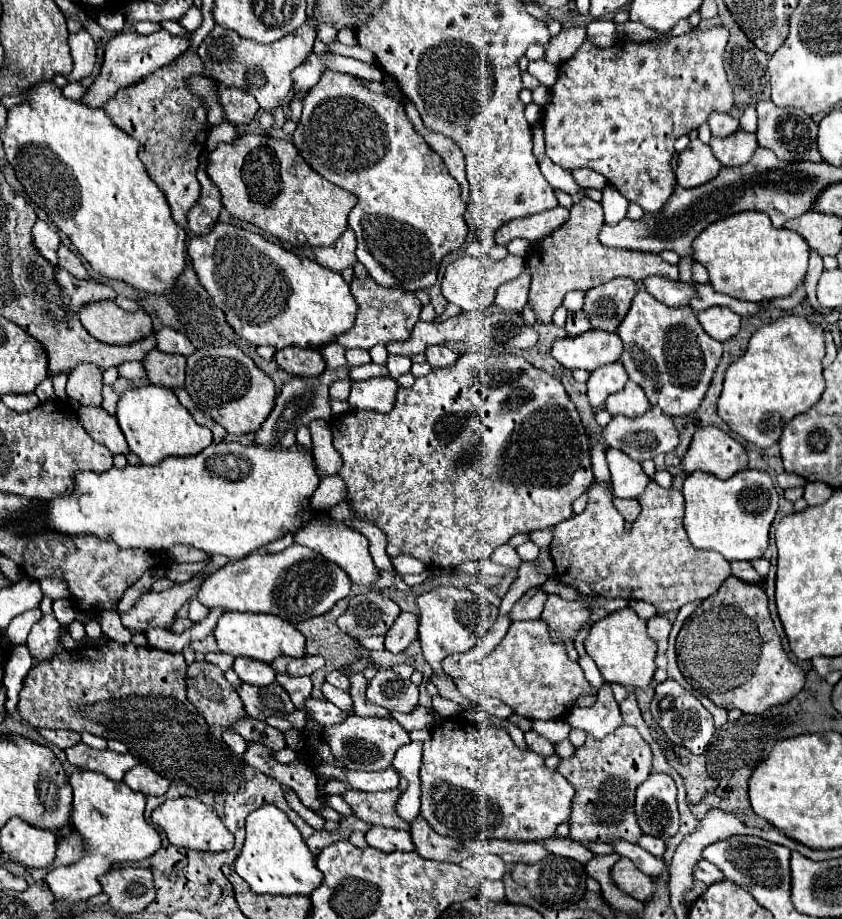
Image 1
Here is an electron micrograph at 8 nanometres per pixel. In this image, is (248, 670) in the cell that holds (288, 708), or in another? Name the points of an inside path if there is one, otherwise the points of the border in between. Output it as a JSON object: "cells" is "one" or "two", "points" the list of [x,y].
{"cells":"two","points":[[243,683],[248,683],[249,685],[256,685],[262,687],[271,685],[271,683],[274,683],[276,680]]}

